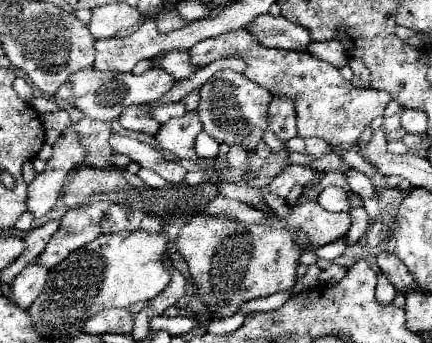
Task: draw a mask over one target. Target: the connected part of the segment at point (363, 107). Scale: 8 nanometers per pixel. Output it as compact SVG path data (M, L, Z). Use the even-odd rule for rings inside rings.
M245 28L225 32L217 38L207 38L203 42L197 42L189 50L189 56L191 56L191 64L195 68L205 68L207 64L221 60L221 58L239 56L247 64L247 68L243 72L243 76L247 76L247 80L263 86L265 90L271 92L271 96L289 98L295 102L297 130L299 130L301 138L317 136L317 138L323 138L333 148L341 148L341 150L349 150L351 146L355 146L359 142L361 132L373 122L373 118L383 116L383 110L385 110L387 102L391 100L391 96L387 96L387 92L373 90L373 88L367 88L367 90L355 88L351 82L347 82L341 76L339 68L315 58L309 52L265 48Z

